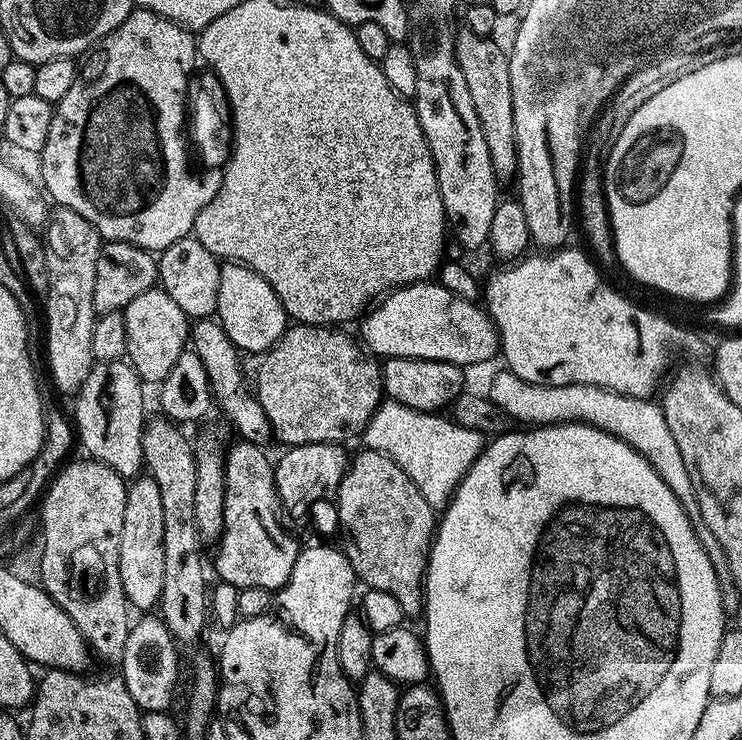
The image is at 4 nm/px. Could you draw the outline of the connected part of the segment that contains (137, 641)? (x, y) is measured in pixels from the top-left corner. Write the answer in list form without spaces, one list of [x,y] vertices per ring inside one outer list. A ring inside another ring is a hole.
[[[144,614],[128,630],[122,663],[124,685],[130,690],[134,702],[144,712],[162,712],[171,709],[172,691],[176,688],[176,651],[178,645],[170,630],[156,614]]]

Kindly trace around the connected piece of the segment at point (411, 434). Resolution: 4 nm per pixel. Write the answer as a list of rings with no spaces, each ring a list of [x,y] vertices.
[[[388,398],[376,407],[376,412],[368,419],[362,433],[363,440],[365,449],[381,452],[398,462],[433,510],[443,510],[460,485],[461,478],[480,457],[486,436],[477,428],[462,426],[447,415],[419,412]]]

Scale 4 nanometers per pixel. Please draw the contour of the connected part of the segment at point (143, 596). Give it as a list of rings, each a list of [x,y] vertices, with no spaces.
[[[144,474],[129,487],[126,494],[122,542],[118,546],[118,574],[122,578],[122,590],[133,609],[152,610],[159,605],[164,589],[162,577],[166,574],[165,555],[162,550],[162,494],[152,477]]]

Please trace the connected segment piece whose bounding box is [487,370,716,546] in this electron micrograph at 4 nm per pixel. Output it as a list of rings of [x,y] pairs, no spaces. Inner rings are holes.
[[[507,370],[494,374],[487,397],[494,406],[504,411],[509,421],[521,420],[524,423],[521,425],[524,426],[569,422],[589,424],[626,442],[631,448],[641,452],[650,462],[650,466],[654,466],[662,482],[666,482],[666,486],[674,490],[674,498],[678,498],[678,502],[684,507],[684,513],[688,515],[700,543],[705,546],[715,545],[714,534],[710,534],[710,526],[706,526],[706,518],[702,518],[702,510],[698,510],[698,498],[690,482],[690,474],[686,471],[686,462],[682,462],[682,450],[678,450],[678,442],[674,442],[674,434],[670,434],[670,426],[666,426],[664,412],[655,399],[627,396],[593,384],[535,384],[526,382],[526,378],[518,378],[518,374]]]

